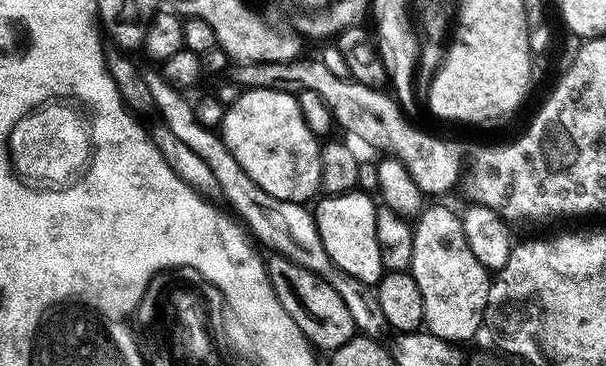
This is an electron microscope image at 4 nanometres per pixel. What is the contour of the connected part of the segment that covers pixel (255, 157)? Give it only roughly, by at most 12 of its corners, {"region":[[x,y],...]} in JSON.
{"region":[[243,89],[220,133],[276,200],[319,193],[322,146],[295,95]]}

